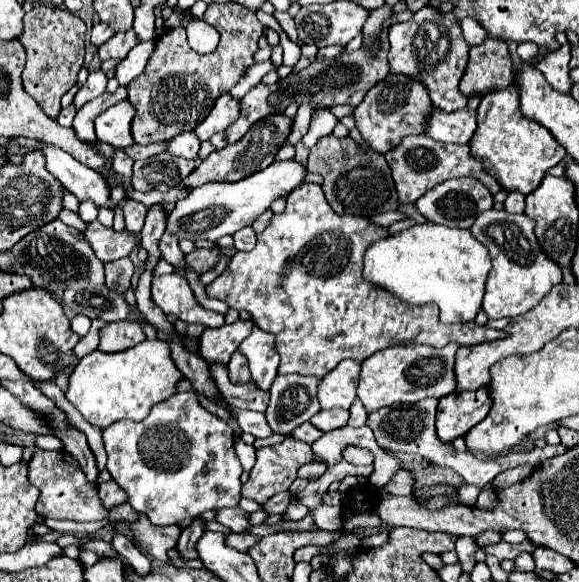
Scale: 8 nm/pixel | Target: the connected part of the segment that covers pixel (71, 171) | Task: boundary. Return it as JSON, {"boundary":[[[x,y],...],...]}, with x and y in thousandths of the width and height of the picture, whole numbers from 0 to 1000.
{"boundary":[[[71,246],[71,263],[81,273],[81,290],[105,311],[105,318],[126,332],[136,345],[161,345],[168,359],[195,359],[192,352],[192,325],[178,301],[157,294],[150,284],[126,273],[119,263],[102,259],[98,253]]]}

